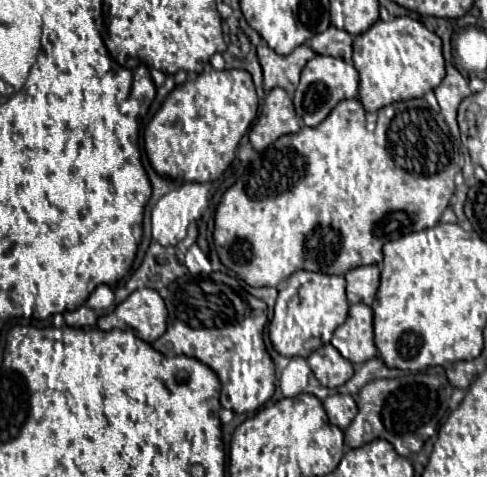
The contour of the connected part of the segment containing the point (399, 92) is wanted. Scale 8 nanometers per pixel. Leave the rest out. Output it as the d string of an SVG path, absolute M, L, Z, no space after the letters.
M410 17L376 21L366 33L358 35L354 39L354 67L360 73L360 103L368 113L396 101L424 97L440 85L446 73L440 37Z

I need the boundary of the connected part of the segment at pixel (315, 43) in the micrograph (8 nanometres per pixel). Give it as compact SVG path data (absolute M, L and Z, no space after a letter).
M330 25L324 33L316 35L308 45L318 55L342 57L344 61L352 63L352 35L342 31L342 29L336 29L334 25Z

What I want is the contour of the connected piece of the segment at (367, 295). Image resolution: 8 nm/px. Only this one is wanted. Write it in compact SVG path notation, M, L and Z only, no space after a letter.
M364 265L364 267L350 269L344 277L346 277L348 301L372 305L380 285L380 269L376 265Z

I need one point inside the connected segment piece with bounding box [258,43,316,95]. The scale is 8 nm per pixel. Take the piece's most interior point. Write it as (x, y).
(279, 71)

